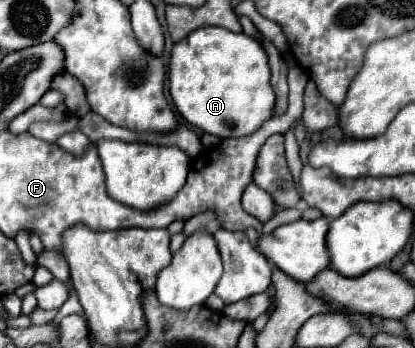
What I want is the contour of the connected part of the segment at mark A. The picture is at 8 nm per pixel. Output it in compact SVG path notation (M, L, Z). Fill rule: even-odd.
M201 27L175 43L169 63L169 93L183 119L217 137L247 137L273 117L275 93L261 43L223 27Z

